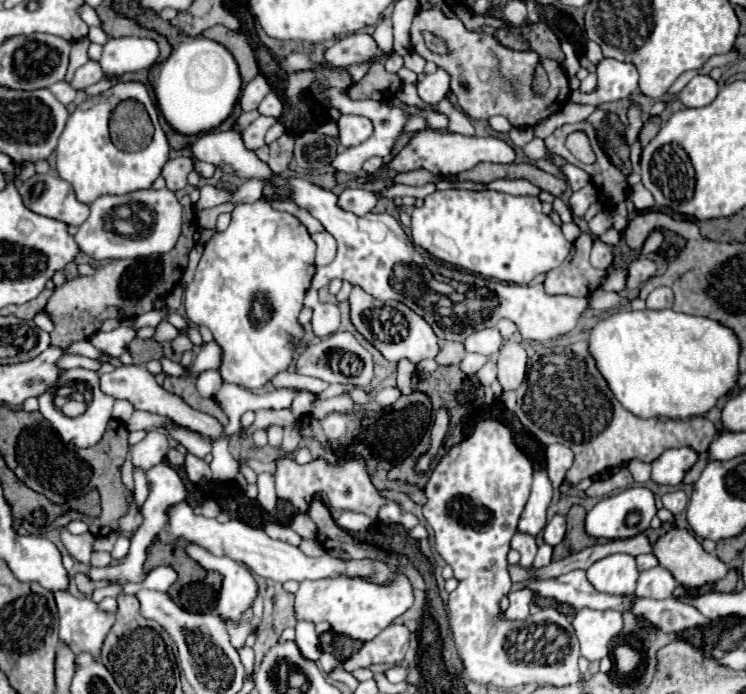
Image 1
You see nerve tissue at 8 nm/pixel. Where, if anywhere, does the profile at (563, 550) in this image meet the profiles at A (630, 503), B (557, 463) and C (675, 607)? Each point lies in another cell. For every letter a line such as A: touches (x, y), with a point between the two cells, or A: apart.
A: touches (585, 528)
B: apart
C: apart

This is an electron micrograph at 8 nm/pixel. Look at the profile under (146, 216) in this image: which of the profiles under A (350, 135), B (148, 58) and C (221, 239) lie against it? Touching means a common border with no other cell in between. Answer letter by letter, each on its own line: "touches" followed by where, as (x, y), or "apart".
A: apart
B: apart
C: apart

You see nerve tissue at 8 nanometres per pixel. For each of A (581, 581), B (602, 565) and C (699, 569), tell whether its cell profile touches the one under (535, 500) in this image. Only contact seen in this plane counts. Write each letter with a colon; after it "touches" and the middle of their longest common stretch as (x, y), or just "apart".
A: apart
B: apart
C: apart

